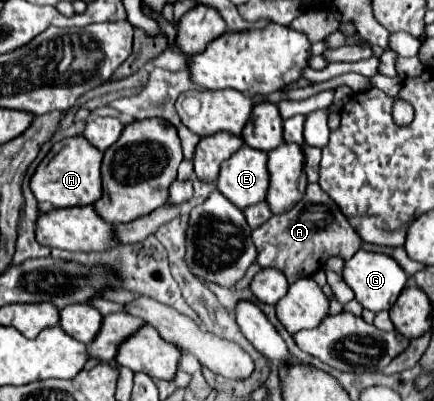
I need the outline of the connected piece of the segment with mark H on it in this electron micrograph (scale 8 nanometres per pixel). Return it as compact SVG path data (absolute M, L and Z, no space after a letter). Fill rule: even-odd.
M83 135L69 137L59 141L49 155L39 163L35 175L31 177L31 191L39 203L51 203L57 209L63 207L77 207L77 205L91 205L101 197L101 165L103 153L95 147L85 143Z

